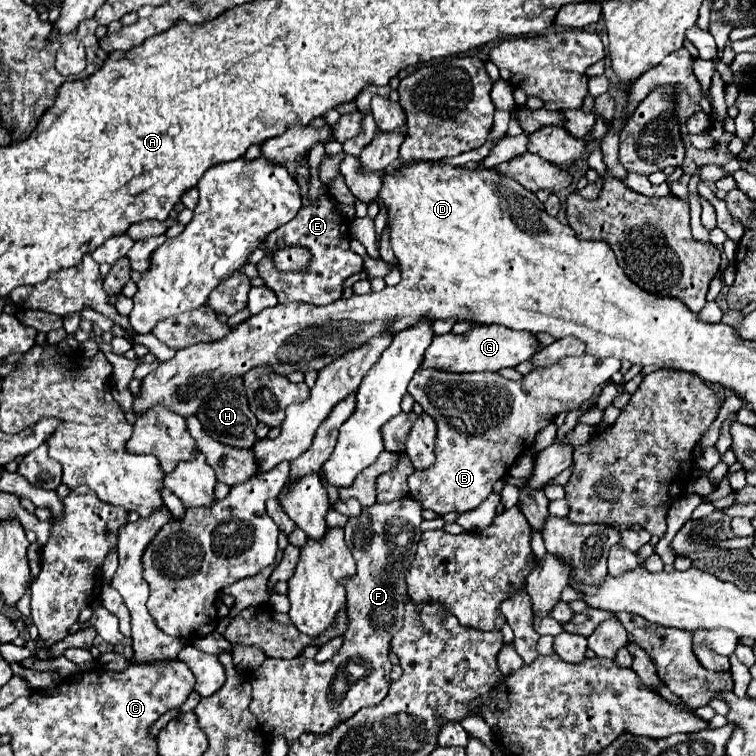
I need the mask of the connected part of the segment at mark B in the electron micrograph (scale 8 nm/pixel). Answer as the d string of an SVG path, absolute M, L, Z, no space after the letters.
M580 355L580 357L566 357L554 363L554 367L538 367L530 373L526 373L520 381L500 381L500 375L496 373L462 373L454 375L450 371L430 371L430 369L418 369L414 373L414 379L410 381L408 393L416 399L416 403L422 405L422 409L436 421L438 433L436 433L436 463L428 469L414 471L408 479L410 497L422 503L422 509L430 509L438 515L444 515L448 511L466 513L476 509L494 489L494 483L502 479L508 469L514 465L518 455L524 453L524 449L530 447L530 437L534 439L540 429L550 425L560 413L574 411L582 401L592 397L594 389L610 379L616 371L620 371L618 359L598 359L592 355Z

